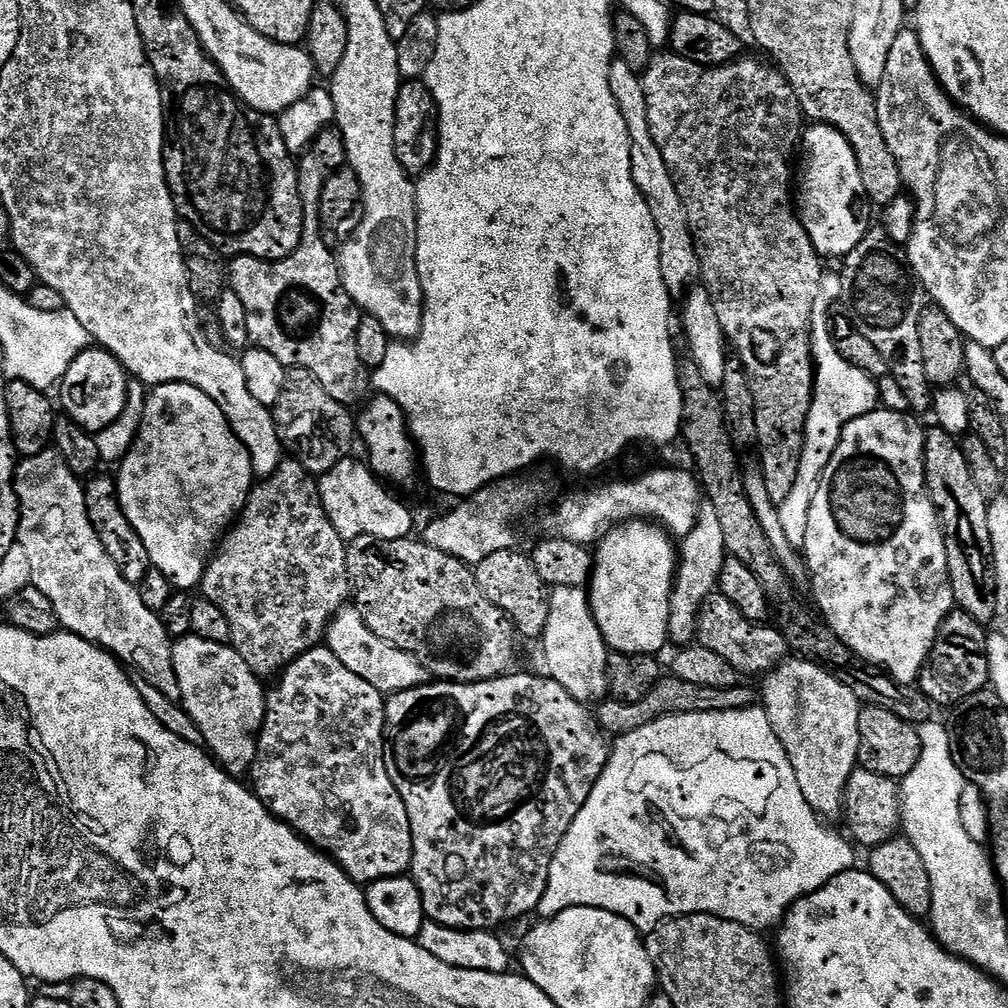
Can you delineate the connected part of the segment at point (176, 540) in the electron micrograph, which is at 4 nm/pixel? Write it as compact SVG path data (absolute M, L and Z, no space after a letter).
M189 384L155 385L147 393L144 401L144 417L140 423L140 429L130 446L130 450L124 455L124 459L120 461L118 471L120 473L115 473L114 479L122 502L122 510L126 514L126 518L130 518L138 538L142 538L142 542L146 542L146 550L152 559L152 566L162 574L166 574L166 578L172 584L173 589L195 589L200 581L204 579L204 572L208 569L208 562L212 559L220 541L224 539L228 529L232 527L234 521L243 512L244 504L248 501L248 496L252 493L254 487L252 459L244 443L237 438L234 430L229 426L226 414L222 414L218 402L214 402L214 398L202 394L202 390L198 390L198 386L190 386Z

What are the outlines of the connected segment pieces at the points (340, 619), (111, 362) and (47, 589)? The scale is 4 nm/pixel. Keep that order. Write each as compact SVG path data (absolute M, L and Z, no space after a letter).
M345 606L337 612L328 626L326 644L352 674L370 682L370 686L385 694L416 688L425 683L430 676L424 666L419 664L410 653L398 650L390 642L378 638L378 634L374 634L374 630L366 626L359 610L354 606Z
M89 346L84 349L82 354L78 354L78 358L74 358L74 362L66 370L63 380L60 381L58 385L60 400L58 396L58 404L63 411L64 408L68 411L65 412L67 419L73 420L78 426L82 426L90 433L100 434L103 433L104 429L109 428L111 424L119 421L122 410L128 401L129 383L130 377L124 371L124 365L115 356L105 352L99 346Z
M55 450L37 456L25 456L16 465L16 497L20 503L20 529L16 539L22 546L26 546L32 571L31 587L42 590L42 594L50 598L50 603L54 605L54 614L58 614L60 619L61 629L92 644L99 644L133 673L140 672L136 674L148 680L150 686L162 690L166 698L179 701L180 683L174 674L172 661L174 641L165 630L159 615L151 612L146 602L142 602L139 587L126 582L118 566L114 566L114 558L106 554L106 546L102 546L88 517L81 477L71 472L60 453Z

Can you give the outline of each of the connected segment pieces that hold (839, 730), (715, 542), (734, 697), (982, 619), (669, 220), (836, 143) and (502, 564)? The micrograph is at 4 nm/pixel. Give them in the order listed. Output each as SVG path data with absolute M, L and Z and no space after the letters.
M789 658L779 664L763 677L762 683L764 713L770 718L770 726L774 726L774 734L778 734L790 758L790 766L794 766L794 778L798 778L798 790L802 790L802 798L806 798L817 816L839 817L844 811L844 791L848 779L856 771L860 759L860 699L854 694L854 690L850 690L850 686L842 686L842 682L838 682L838 678L831 676L825 668L799 658Z
M710 506L701 511L694 530L690 530L690 534L683 537L678 548L678 556L682 563L679 565L670 598L668 639L673 645L676 643L676 646L688 646L697 639L696 631L700 625L700 612L704 609L704 603L717 591L722 566L729 557L726 550L726 538L722 538L722 522L718 522L718 514L714 514Z
M668 674L660 679L646 694L646 698L638 698L638 702L622 703L620 700L605 698L599 701L594 715L609 737L625 736L634 730L642 730L642 726L650 726L658 718L677 716L678 714L714 714L729 712L743 708L755 708L758 704L758 692L751 688L748 682L738 682L729 688L718 686L694 686L691 682L682 682L682 678Z
M932 426L932 429L929 427L924 438L924 477L928 483L928 495L940 515L940 527L944 529L948 573L955 607L970 614L970 618L980 624L991 625L996 618L996 571L992 568L992 543L988 525L990 500L982 494L982 490L978 490L974 478L970 475L970 466L966 466L966 454L961 441L953 433L939 426Z
M618 58L613 59L610 66L610 94L614 94L614 102L618 102L618 110L622 110L626 130L630 130L634 182L642 198L646 198L650 214L654 214L654 226L658 226L662 278L673 297L683 297L701 279L698 250L694 246L690 222L686 218L684 200L678 194L678 186L674 186L674 178L662 158L662 150L658 150L658 142L654 142L650 134L650 110L646 110L644 81L638 73L630 70L630 66L626 66L626 62Z
M811 125L802 136L802 152L808 156L796 180L798 215L815 250L822 258L843 258L854 250L871 227L871 200L865 192L857 155L837 128Z
M500 550L475 565L474 571L482 594L486 594L486 598L490 598L490 602L494 602L498 610L508 615L508 620L517 633L523 639L525 636L528 640L539 641L544 635L546 622L552 613L548 605L550 589L542 582L538 570L532 565L531 555L524 553L523 556L520 550Z

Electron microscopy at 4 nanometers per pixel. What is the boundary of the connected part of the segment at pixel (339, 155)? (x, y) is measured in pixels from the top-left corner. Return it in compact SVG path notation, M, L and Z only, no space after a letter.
M331 127L319 135L298 160L298 186L300 195L304 198L304 236L300 239L300 245L284 260L237 256L227 265L226 280L230 291L238 294L238 298L242 298L242 306L246 306L248 339L255 347L274 354L274 358L278 358L278 362L282 362L286 369L310 370L310 374L314 374L318 382L322 382L326 394L330 394L334 402L360 406L370 396L370 368L364 365L364 360L360 357L360 344L356 341L362 313L344 288L337 253L328 248L320 237L320 195L332 173L345 167L349 160L350 153L346 150L339 130Z

